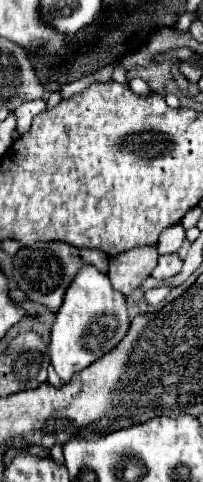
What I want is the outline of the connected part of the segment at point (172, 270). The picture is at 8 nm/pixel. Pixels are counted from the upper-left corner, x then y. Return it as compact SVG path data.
M167 254L167 256L159 256L159 264L157 268L153 270L153 278L155 280L167 280L167 278L173 278L181 272L183 268L183 260L177 256L177 254Z

